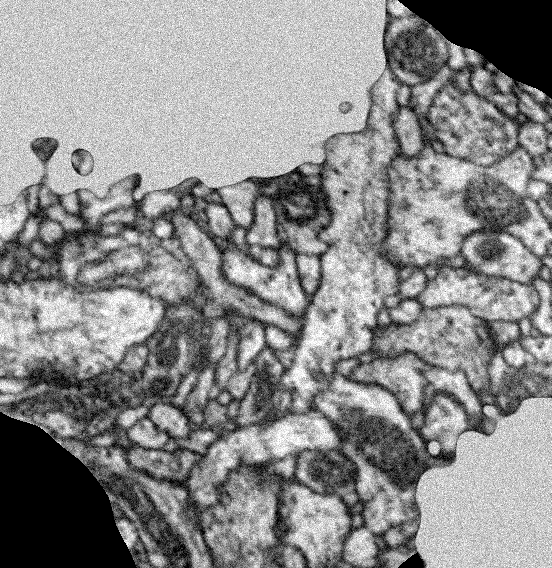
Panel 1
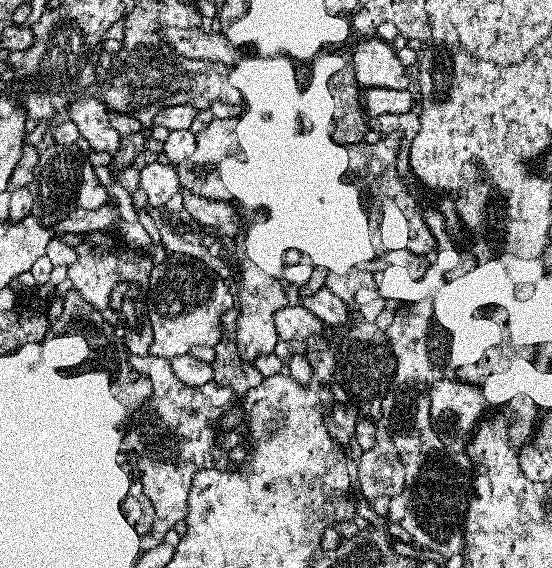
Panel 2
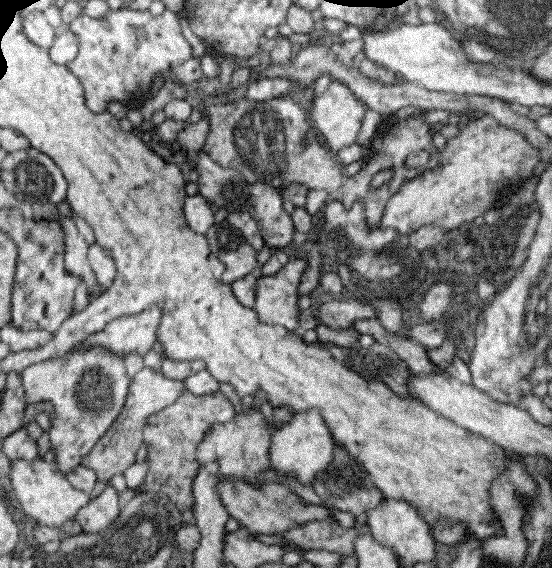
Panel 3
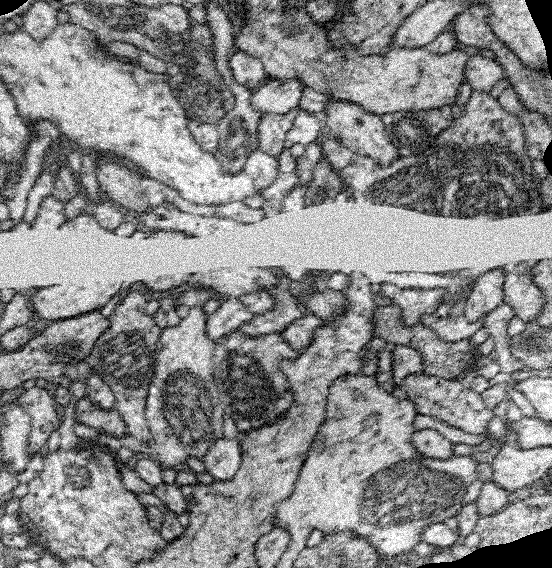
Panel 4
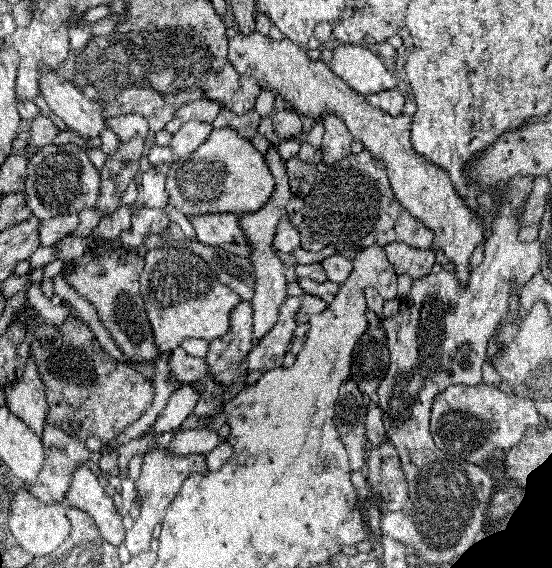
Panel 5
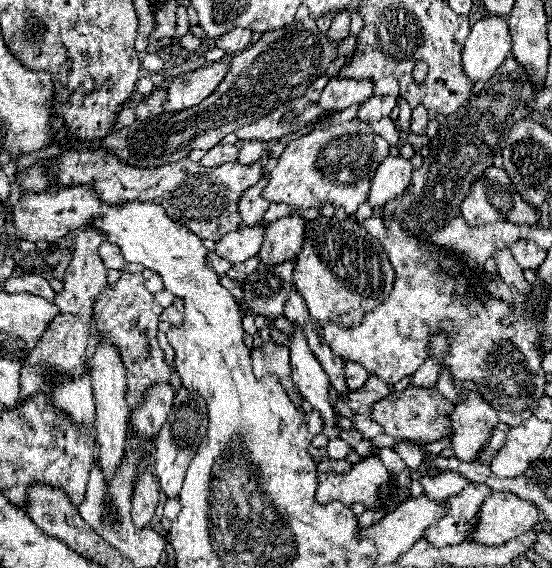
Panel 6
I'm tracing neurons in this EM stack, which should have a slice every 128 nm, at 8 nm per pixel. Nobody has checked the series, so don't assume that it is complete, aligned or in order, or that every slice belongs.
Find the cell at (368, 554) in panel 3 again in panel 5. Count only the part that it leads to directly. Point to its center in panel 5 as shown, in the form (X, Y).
(439, 333)

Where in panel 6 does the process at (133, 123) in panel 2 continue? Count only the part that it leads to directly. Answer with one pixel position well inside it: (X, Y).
(419, 118)

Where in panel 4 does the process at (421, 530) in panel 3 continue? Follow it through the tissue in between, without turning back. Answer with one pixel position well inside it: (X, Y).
(291, 46)

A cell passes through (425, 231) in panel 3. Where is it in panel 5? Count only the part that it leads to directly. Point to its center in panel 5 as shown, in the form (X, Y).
(417, 264)

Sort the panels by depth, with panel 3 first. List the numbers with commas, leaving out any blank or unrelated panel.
3, 1, 4, 6, 5, 2

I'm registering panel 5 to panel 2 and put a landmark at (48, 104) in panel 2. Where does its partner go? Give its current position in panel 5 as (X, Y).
(31, 100)

